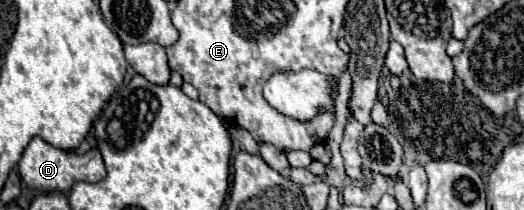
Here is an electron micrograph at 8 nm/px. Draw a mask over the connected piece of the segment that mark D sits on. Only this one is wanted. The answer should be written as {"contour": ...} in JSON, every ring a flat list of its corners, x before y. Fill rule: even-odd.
{"contour":[[35,137,27,145,27,149,19,161,19,175,27,183,29,189,37,189,37,191,45,191,45,193,69,191,79,181,97,183,97,181,105,179,105,165,103,165,99,149,91,149,85,155,65,153,65,151,55,149,53,145,45,143,41,137]]}

